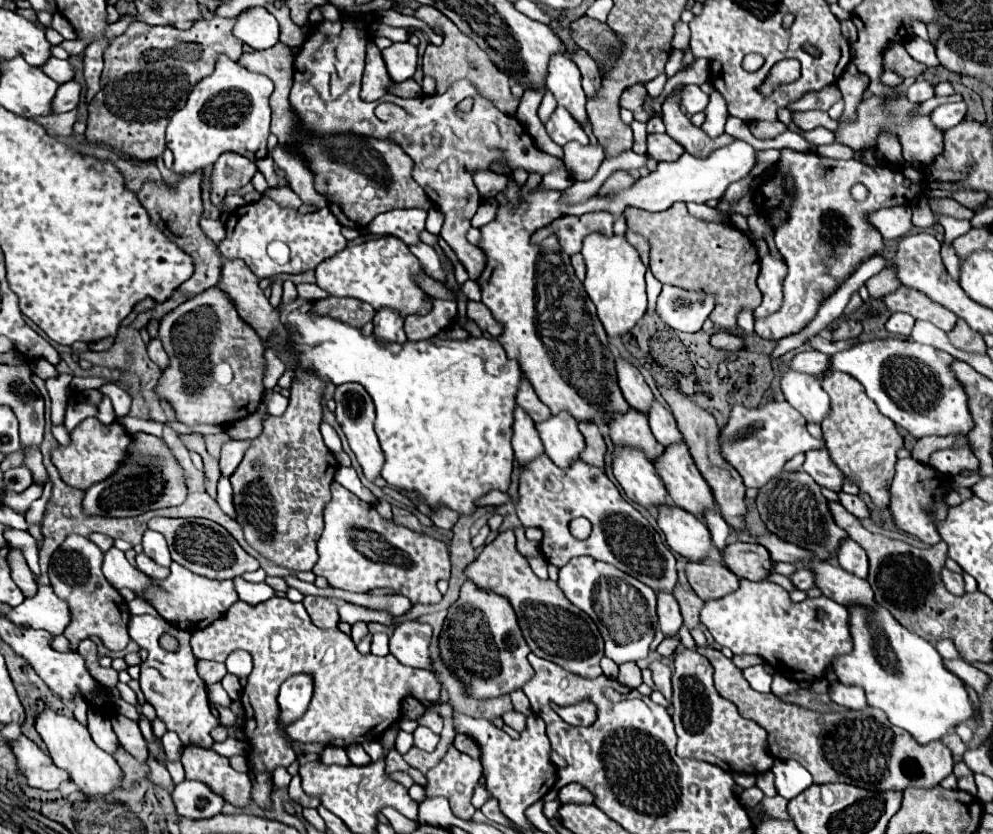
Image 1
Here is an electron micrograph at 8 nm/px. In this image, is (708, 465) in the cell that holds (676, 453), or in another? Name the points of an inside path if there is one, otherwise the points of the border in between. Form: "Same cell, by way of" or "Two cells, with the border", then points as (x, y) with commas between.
Two cells, with the border (684, 441), (689, 447), (693, 462), (697, 465), (701, 476), (703, 476), (713, 493), (717, 503), (717, 510)

